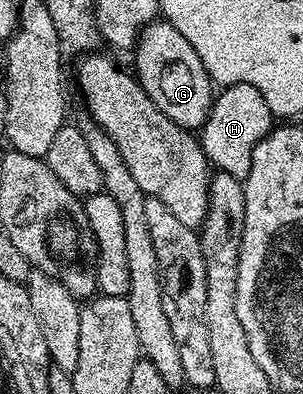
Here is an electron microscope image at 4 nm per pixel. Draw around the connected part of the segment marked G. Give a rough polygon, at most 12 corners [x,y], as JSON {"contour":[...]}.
{"contour":[[165,19],[143,28],[134,76],[183,129],[202,130],[213,82]]}

